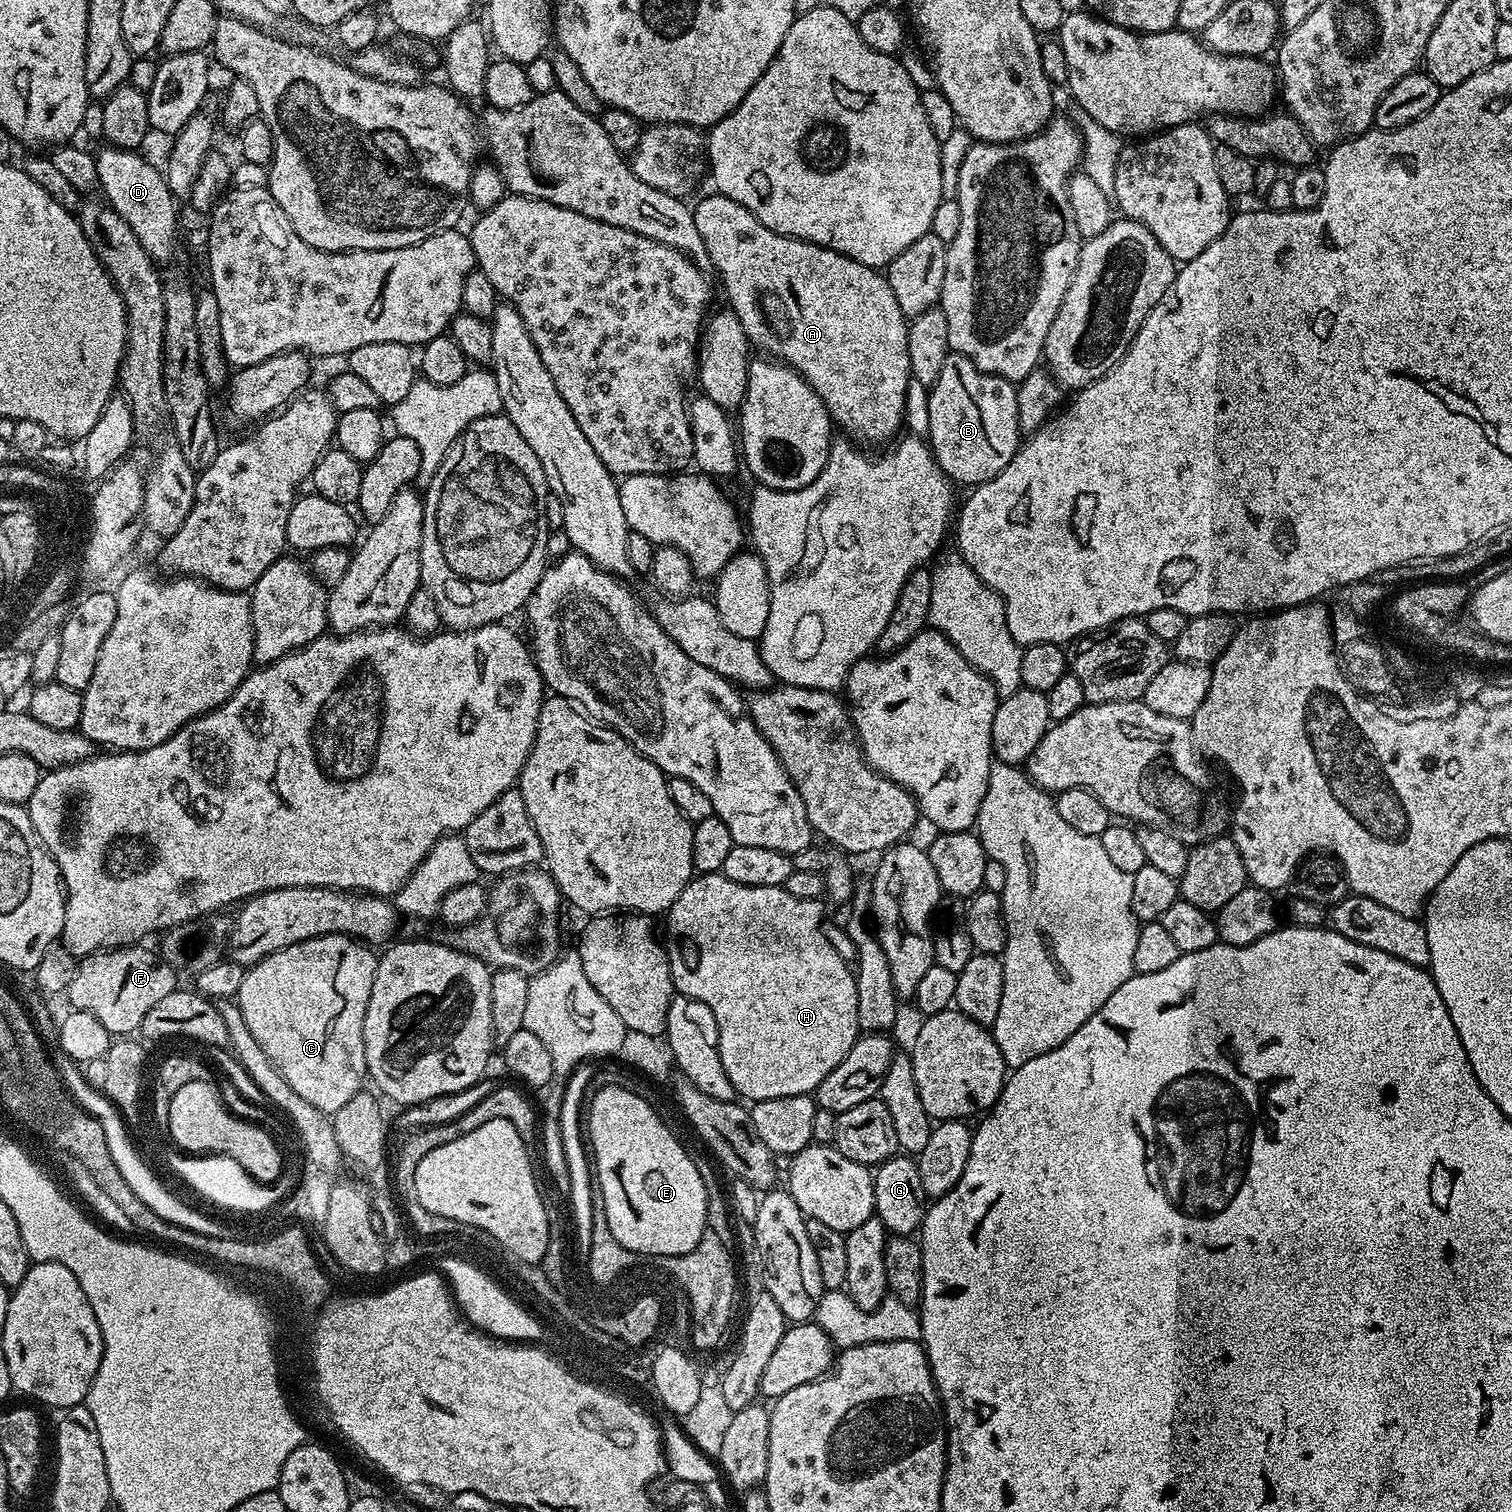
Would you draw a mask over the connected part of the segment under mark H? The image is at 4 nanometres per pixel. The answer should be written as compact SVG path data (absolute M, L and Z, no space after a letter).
M719 871L693 875L691 882L684 887L682 894L678 894L678 898L666 913L668 919L666 951L668 965L672 971L672 987L679 995L688 996L707 1009L715 1020L722 1066L726 1066L726 1078L734 1082L737 1097L745 1101L755 1102L815 1093L816 1088L826 1078L826 1074L830 1074L830 1070L834 1070L834 1066L838 1066L838 1062L842 1062L842 1058L850 1054L857 1036L861 1035L856 977L849 961L842 959L827 940L825 925L820 922L824 916L824 908L820 904L822 903L819 899L807 900L795 897L783 886L742 886L742 882L730 882L730 878L726 878L724 873Z

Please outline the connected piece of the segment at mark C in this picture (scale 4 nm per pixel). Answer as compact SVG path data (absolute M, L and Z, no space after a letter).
M319 936L310 938L306 942L298 942L294 946L286 946L266 958L262 958L256 964L251 965L245 971L242 978L242 986L238 990L234 1001L241 1008L242 1017L246 1020L247 1029L254 1034L255 1041L266 1052L267 1058L273 1063L283 1078L290 1084L291 1089L301 1098L306 1098L310 1105L318 1110L331 1114L342 1110L350 1098L354 1098L365 1087L369 1079L368 1067L366 1066L366 1050L364 1049L364 1019L366 1018L366 1006L370 1002L370 990L374 986L374 974L376 973L377 953L369 945L351 936Z

